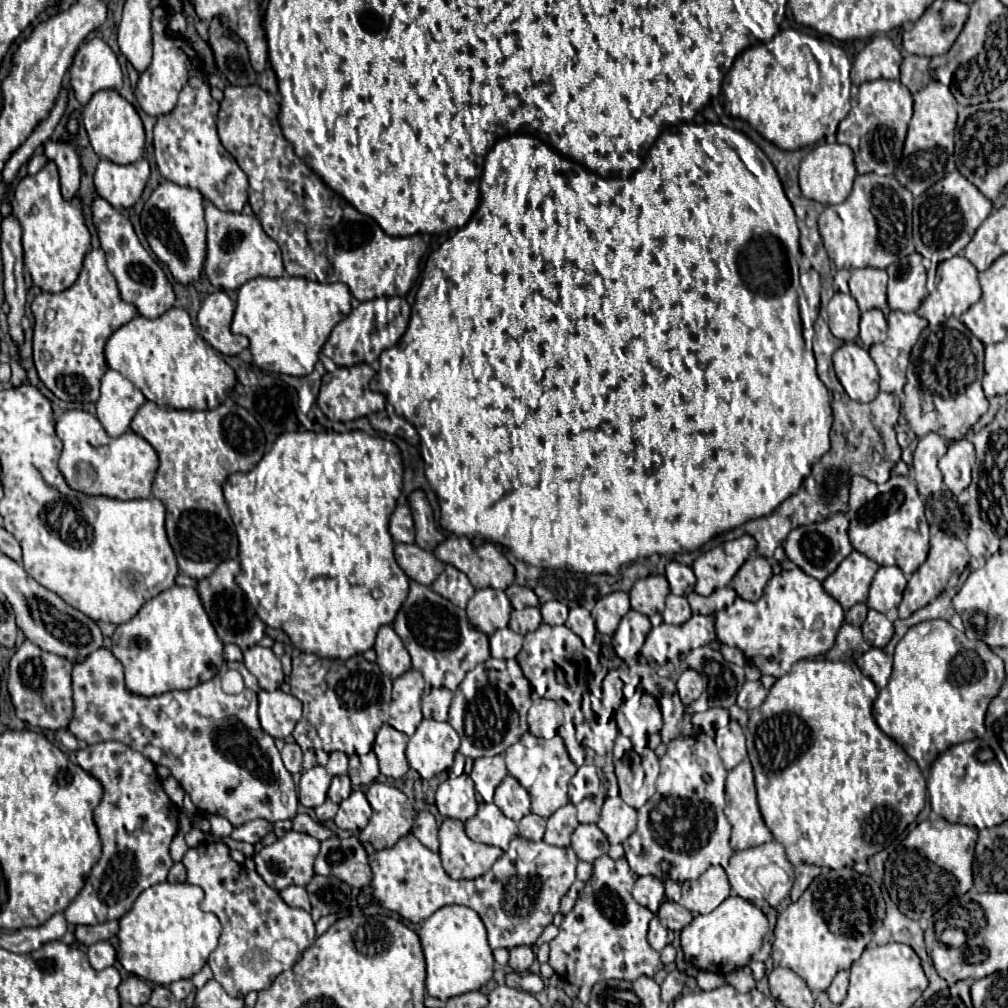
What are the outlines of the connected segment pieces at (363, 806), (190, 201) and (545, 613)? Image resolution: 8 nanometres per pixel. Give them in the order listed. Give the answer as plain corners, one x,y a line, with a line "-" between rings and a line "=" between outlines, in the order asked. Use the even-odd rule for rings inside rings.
355,790
347,800
339,804
339,812
335,816
335,824
341,830
349,830
353,834
361,832
371,816
371,806
361,790
=
163,180
141,210
141,228
153,254
169,268
179,284
187,286
201,278
207,256
207,226
203,220
203,196
199,190
=
551,600
551,602
545,602
543,608
541,608
541,616
543,616
543,622
545,624
563,624
567,620
567,606
557,602
557,600

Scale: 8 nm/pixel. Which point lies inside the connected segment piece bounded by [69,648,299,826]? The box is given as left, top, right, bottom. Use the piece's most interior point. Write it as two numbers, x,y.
212,742

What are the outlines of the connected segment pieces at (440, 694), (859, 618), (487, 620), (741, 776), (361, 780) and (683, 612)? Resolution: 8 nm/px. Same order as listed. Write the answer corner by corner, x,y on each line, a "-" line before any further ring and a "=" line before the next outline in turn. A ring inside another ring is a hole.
425,682
425,684
426,686
422,696
423,717
435,718
435,720
441,722
447,721
449,708
451,708
451,702
453,702
457,690
451,691
445,688
445,686
435,688
429,682
=
855,604
851,610
847,610
845,614
845,620
851,622
853,626
861,626
863,624
863,618
867,618
867,606
865,604
=
483,588
477,590
475,596
467,604
467,618
469,622
485,632
487,636
499,628
505,628
511,614
511,602
503,590
=
743,760
737,768
727,772
727,782
725,782
725,794
727,794
727,806
725,806
725,816
733,826
731,834
731,848
733,850
745,850
753,846
761,846
765,842
771,842
773,836
769,828
763,822
763,816
757,806
757,794
755,794
755,782
753,782
753,770
749,760
=
369,752
367,756
349,756
349,778
357,786
369,786
379,778
379,766
377,766
377,756
=
669,594
667,596
667,606
665,606
665,612
663,612
663,620
667,624
679,626
679,624
685,624
689,618
691,618
691,608
689,608
687,598

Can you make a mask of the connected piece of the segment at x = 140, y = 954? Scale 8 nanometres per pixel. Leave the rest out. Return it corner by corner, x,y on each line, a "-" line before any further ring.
157,884
145,890
133,908
119,920
119,962
127,974
147,982
169,986
197,974
215,950
221,922
215,914
201,910
203,890
191,884

